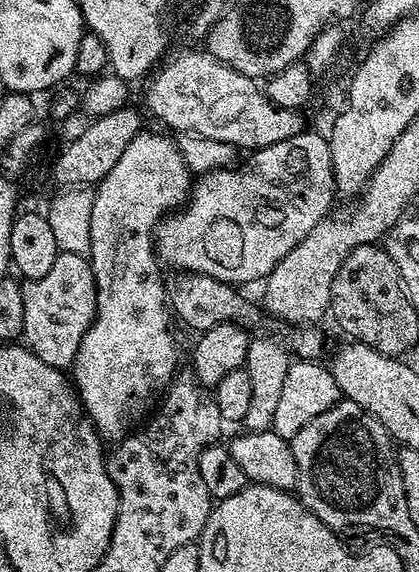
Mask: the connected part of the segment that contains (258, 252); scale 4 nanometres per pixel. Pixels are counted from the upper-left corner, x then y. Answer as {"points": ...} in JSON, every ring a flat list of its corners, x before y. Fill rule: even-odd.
{"points":[[149,129,139,131,128,144,128,149,124,149,120,161,116,161,112,170,96,184,92,201,92,249,88,258,98,290,96,313,94,324,80,341,72,379,86,416,94,422,99,437,110,445,125,439,135,425,141,424,151,414,179,370,178,347,170,332,172,312,166,297,164,275,162,279,158,272,154,243,158,246,159,257,174,267,170,269,204,273,216,277,216,281,235,285,254,283,257,279,262,281,282,258,308,237,321,219,331,214,336,196,330,140,325,134,317,135,304,129,288,141,276,141,276,145,261,147,247,158,250,160,243,165,242,171,232,166,201,172,191,191,192,172,186,166,177,142,166,135,153,135],[189,195,186,208,168,216,154,235,154,226,169,211,176,210]]}

